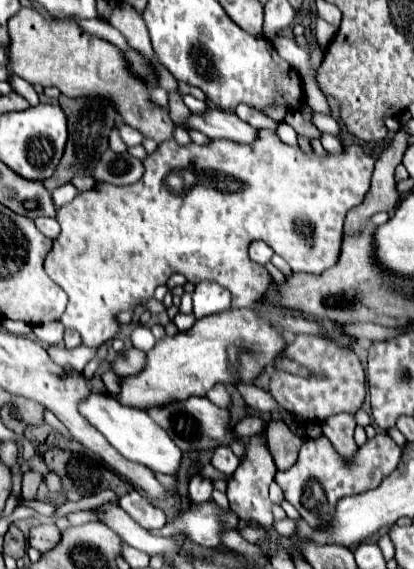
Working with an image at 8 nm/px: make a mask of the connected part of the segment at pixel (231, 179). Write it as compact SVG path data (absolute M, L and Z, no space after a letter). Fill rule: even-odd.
M259 130L257 138L251 142L251 144L239 144L239 142L233 142L233 140L211 140L209 144L205 146L197 146L197 144L187 144L187 146L179 146L175 140L167 140L163 144L159 144L159 148L149 154L145 160L143 160L143 178L131 186L111 186L111 184L95 184L91 190L87 192L79 192L77 198L71 202L71 204L65 204L63 208L57 210L57 222L61 226L61 234L53 240L53 248L51 252L47 254L45 258L45 272L49 274L49 278L53 278L63 290L65 294L69 296L69 304L67 304L67 310L63 312L61 316L61 324L65 328L73 328L81 334L81 340L83 340L83 346L89 346L89 348L95 348L95 346L101 346L103 342L107 340L113 340L117 334L119 334L119 324L115 320L115 316L123 310L129 310L133 308L135 304L141 302L141 298L151 298L153 296L153 290L159 286L159 284L165 284L169 280L171 274L183 274L189 282L193 284L199 284L201 280L215 280L217 284L225 286L229 292L231 292L231 306L233 308L253 308L260 302L263 302L269 286L273 284L273 278L271 274L265 270L265 266L261 264L251 263L251 259L248 257L249 244L253 240L265 240L281 258L285 258L285 262L291 266L293 272L309 272L309 274L319 274L331 266L337 264L339 260L339 252L341 252L341 242L343 242L343 220L345 220L345 214L353 208L353 206L359 206L365 198L365 194L369 192L369 182L371 182L371 174L373 174L373 156L363 152L361 146L357 144L351 144L351 146L345 146L341 154L315 154L315 152L303 152L299 146L289 146L285 142L281 142L281 138L273 132L273 130ZM183 170L189 170L193 172L195 176L195 182L187 188L183 188L181 192L177 190L171 190L167 184L165 184L165 178L171 174L171 172L183 172Z

